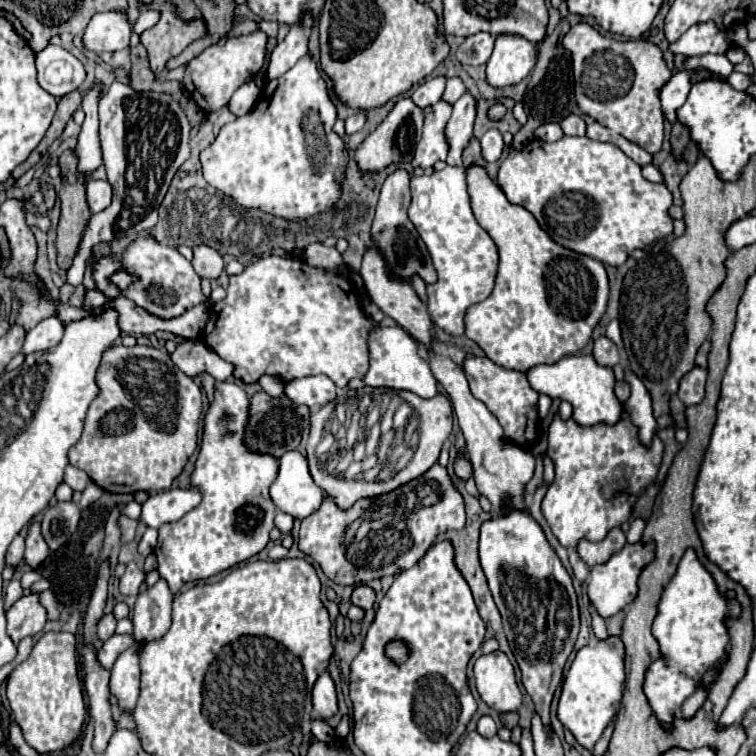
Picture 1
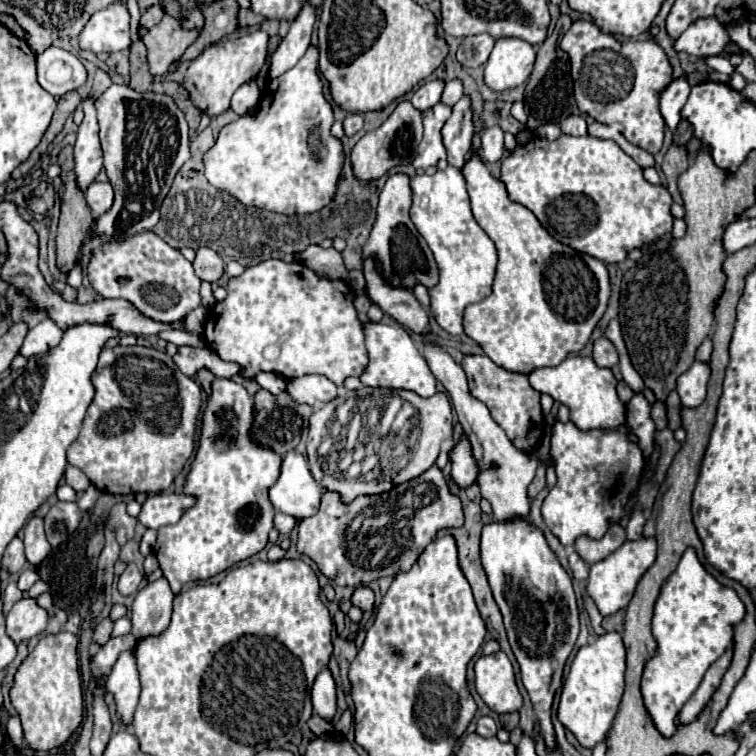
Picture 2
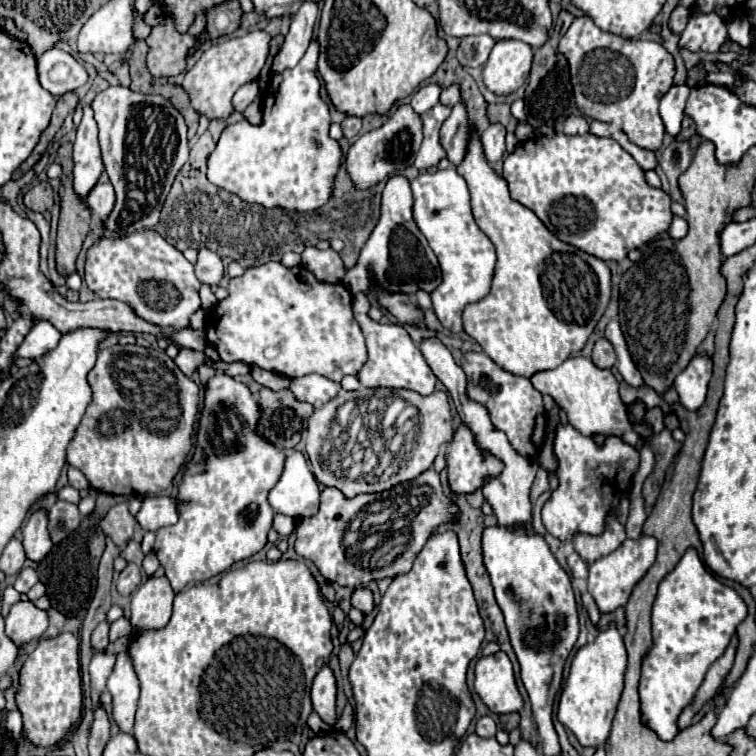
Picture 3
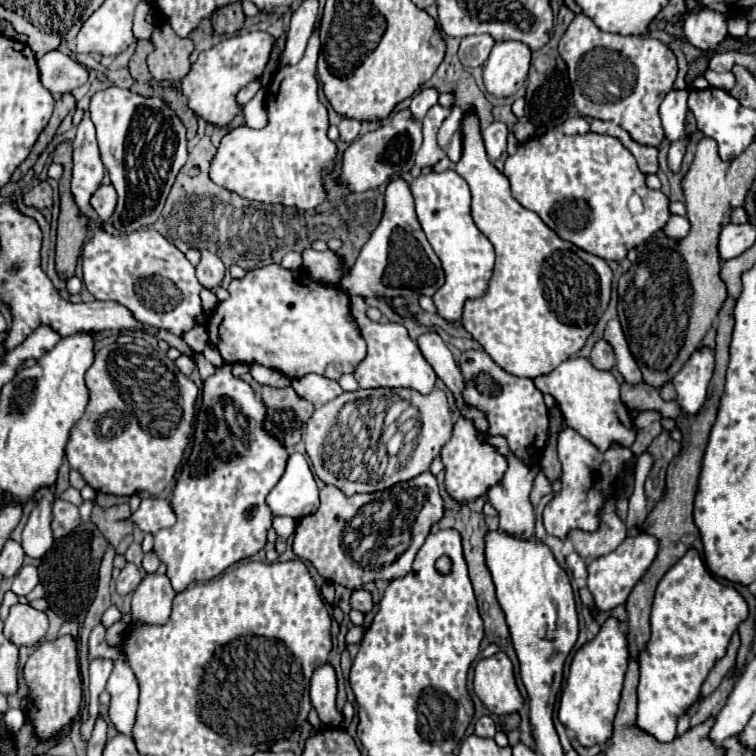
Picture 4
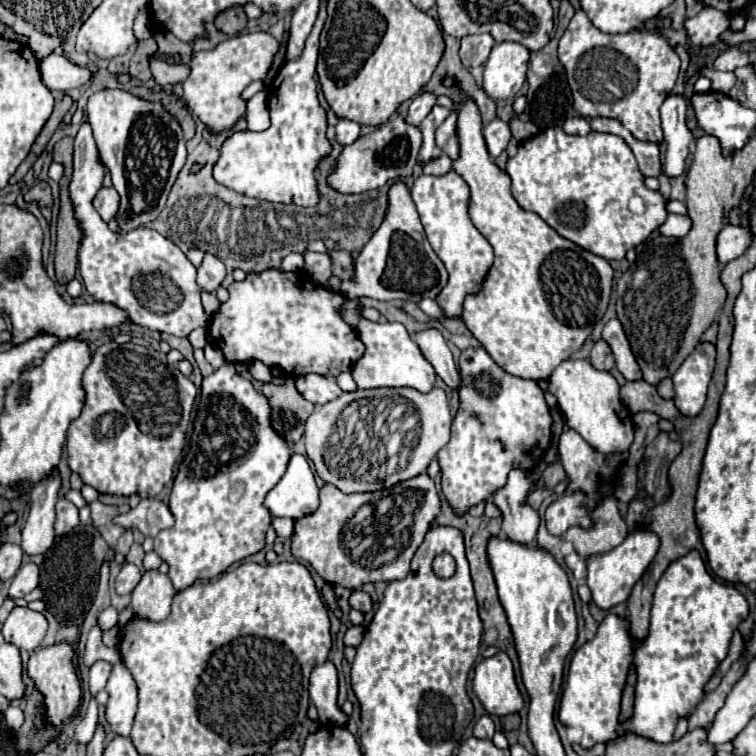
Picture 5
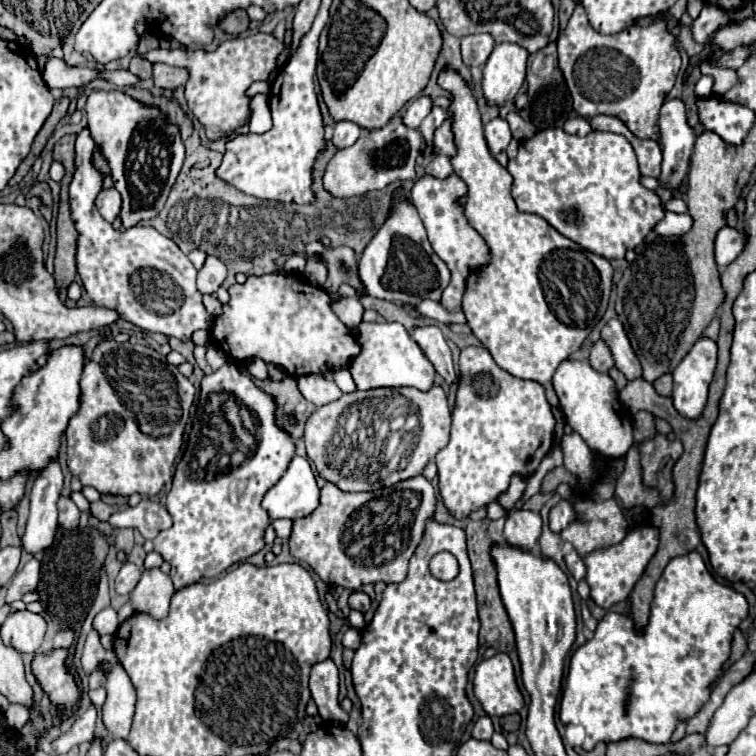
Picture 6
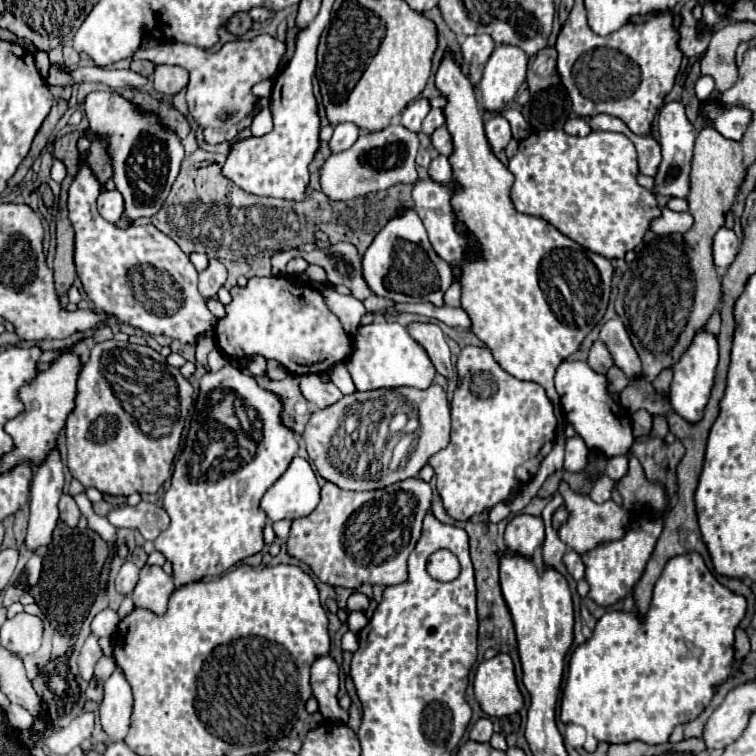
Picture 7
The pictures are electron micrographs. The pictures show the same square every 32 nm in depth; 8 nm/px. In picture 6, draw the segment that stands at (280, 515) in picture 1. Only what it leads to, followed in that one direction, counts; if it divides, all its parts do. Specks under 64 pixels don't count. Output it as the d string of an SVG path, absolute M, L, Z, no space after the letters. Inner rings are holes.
M274 520L272 528L276 530L278 538L290 538L290 534L292 534L292 520Z

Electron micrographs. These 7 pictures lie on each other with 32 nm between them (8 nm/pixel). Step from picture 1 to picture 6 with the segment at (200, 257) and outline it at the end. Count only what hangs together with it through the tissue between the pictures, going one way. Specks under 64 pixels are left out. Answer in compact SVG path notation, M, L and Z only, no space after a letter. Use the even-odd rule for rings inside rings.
M206 256L204 266L198 270L198 290L202 294L214 294L226 280L226 266L216 256Z

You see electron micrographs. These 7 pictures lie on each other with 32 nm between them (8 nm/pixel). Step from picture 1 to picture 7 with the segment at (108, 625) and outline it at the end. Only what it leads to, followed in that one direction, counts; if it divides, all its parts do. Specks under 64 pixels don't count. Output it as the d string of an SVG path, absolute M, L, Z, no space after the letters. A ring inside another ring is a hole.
M94 634L88 636L88 640L84 642L84 648L80 652L80 658L78 658L78 666L80 666L80 676L84 680L90 680L92 674L94 674L94 666L96 662L102 658L102 648L98 644L98 638Z

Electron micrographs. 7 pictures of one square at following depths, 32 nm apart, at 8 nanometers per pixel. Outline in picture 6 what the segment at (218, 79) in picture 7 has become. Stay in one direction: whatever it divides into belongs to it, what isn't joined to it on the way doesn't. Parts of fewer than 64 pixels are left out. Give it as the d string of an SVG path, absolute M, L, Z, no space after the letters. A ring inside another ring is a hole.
M250 34L238 36L222 42L214 52L200 48L188 50L152 50L148 56L152 62L166 62L174 66L186 66L189 78L184 86L184 95L189 111L202 122L210 140L216 140L224 134L232 134L240 124L248 122L248 104L250 98L244 96L248 86L256 80L266 80L276 66L276 58L282 52L284 44L272 34Z

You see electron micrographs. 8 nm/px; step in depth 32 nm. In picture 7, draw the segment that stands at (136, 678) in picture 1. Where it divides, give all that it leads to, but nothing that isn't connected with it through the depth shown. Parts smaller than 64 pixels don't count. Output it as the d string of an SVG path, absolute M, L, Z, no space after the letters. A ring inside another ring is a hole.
M116 668L112 676L104 682L104 700L100 704L100 722L104 732L112 740L124 740L130 728L130 716L132 716L132 688Z

